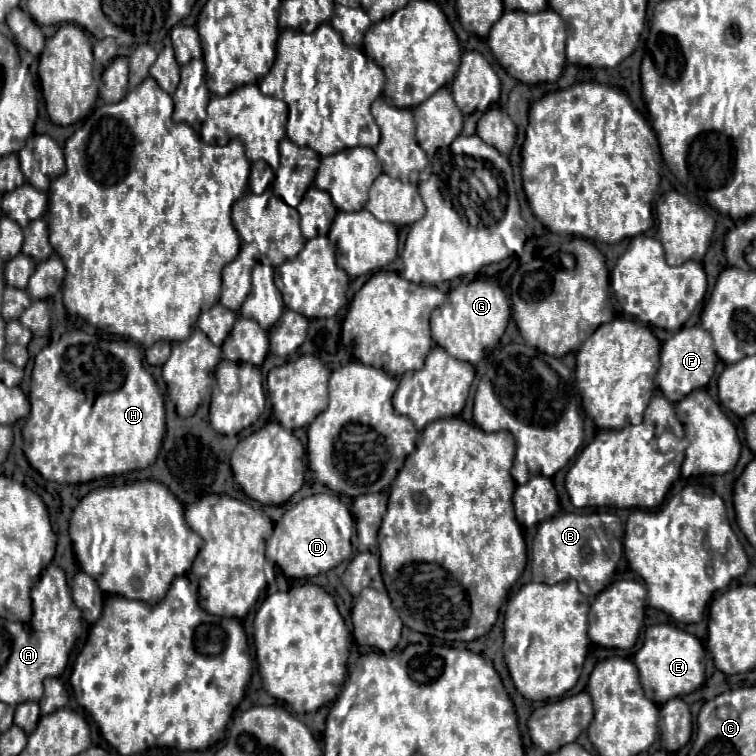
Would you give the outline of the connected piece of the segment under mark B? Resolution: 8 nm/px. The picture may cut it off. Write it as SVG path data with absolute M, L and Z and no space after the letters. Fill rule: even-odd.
M560 513L544 523L540 523L538 533L534 537L534 551L532 551L532 579L536 583L560 583L560 581L578 581L578 587L584 595L594 597L604 587L612 583L616 563L622 557L622 539L624 527L618 515L612 515L612 527L606 525L610 515L590 513L590 515L576 515L576 513Z

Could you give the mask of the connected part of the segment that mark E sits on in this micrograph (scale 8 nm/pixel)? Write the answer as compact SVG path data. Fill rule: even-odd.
M652 625L644 633L644 645L634 655L634 665L640 673L644 693L654 703L662 705L668 699L684 697L704 683L704 645L694 635L674 625Z

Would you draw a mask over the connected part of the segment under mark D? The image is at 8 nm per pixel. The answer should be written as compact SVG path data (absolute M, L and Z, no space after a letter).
M318 493L302 499L284 513L284 517L278 521L278 529L280 539L274 541L268 557L278 563L286 577L292 579L306 579L326 573L352 553L354 519L350 509L335 494Z

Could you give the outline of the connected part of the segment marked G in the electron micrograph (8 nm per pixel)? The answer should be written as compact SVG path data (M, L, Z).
M474 279L448 293L442 307L432 311L430 327L436 345L446 349L452 357L478 365L488 351L492 351L506 331L510 319L510 299L502 287L490 279Z

